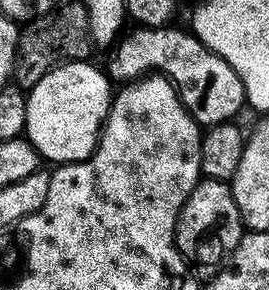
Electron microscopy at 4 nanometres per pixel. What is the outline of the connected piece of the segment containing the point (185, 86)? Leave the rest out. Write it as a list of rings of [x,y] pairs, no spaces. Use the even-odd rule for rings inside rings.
[[[171,26],[168,28],[138,28],[134,30],[134,33],[132,32],[123,35],[120,43],[112,52],[114,57],[110,60],[108,75],[115,85],[125,86],[142,79],[147,74],[166,76],[177,88],[178,97],[182,99],[182,105],[186,107],[188,114],[192,114],[194,121],[206,130],[237,121],[239,119],[237,116],[242,111],[247,111],[246,91],[240,74],[236,74],[236,70],[232,70],[232,66],[228,66],[228,62],[220,58],[220,54],[204,46],[204,42],[200,42],[193,31],[181,32],[178,26]]]

